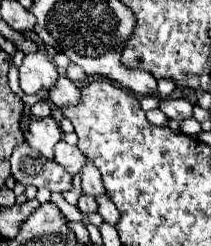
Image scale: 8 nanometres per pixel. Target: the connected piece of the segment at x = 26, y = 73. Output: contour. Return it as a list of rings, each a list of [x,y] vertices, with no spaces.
[[[44,50],[24,56],[24,62],[20,66],[20,88],[26,94],[38,96],[42,90],[46,90],[46,96],[40,98],[40,102],[48,102],[50,90],[56,86],[56,80],[58,80],[58,70],[50,62]]]

